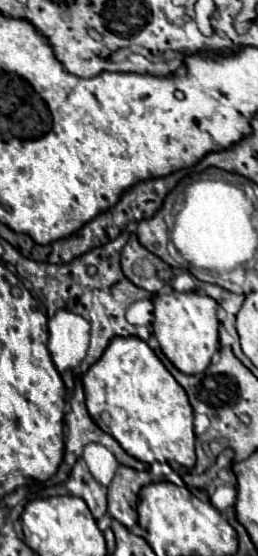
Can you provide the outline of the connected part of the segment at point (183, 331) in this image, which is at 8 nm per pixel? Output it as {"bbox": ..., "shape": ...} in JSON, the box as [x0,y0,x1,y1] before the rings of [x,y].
{"bbox":[152,292,218,374],"shape":[[[166,292],[154,296],[152,332],[164,356],[184,374],[200,374],[218,350],[218,304],[210,296],[198,292]]]}

